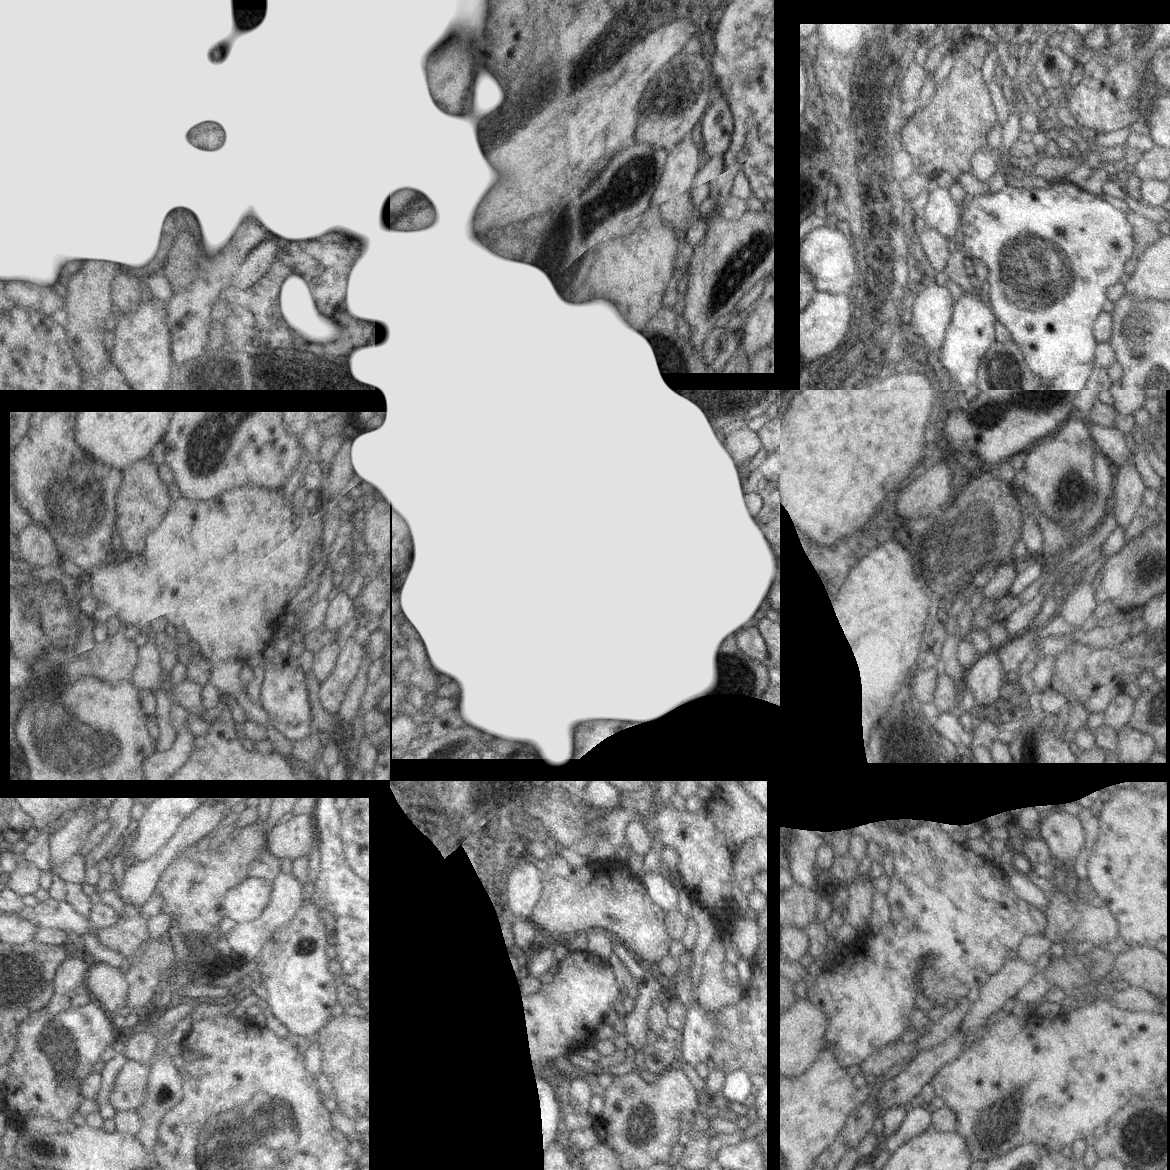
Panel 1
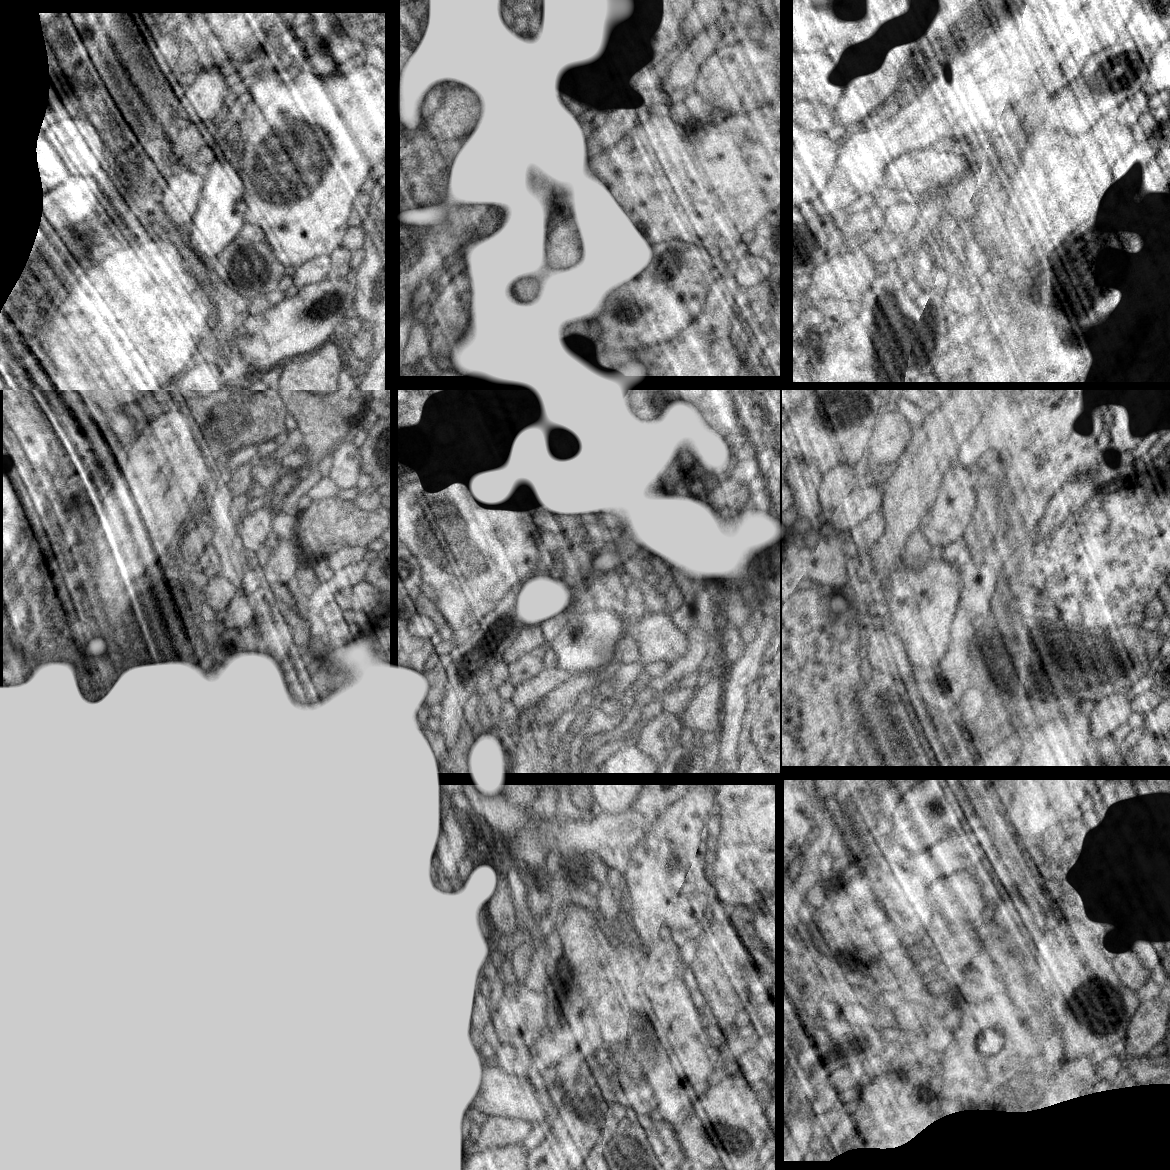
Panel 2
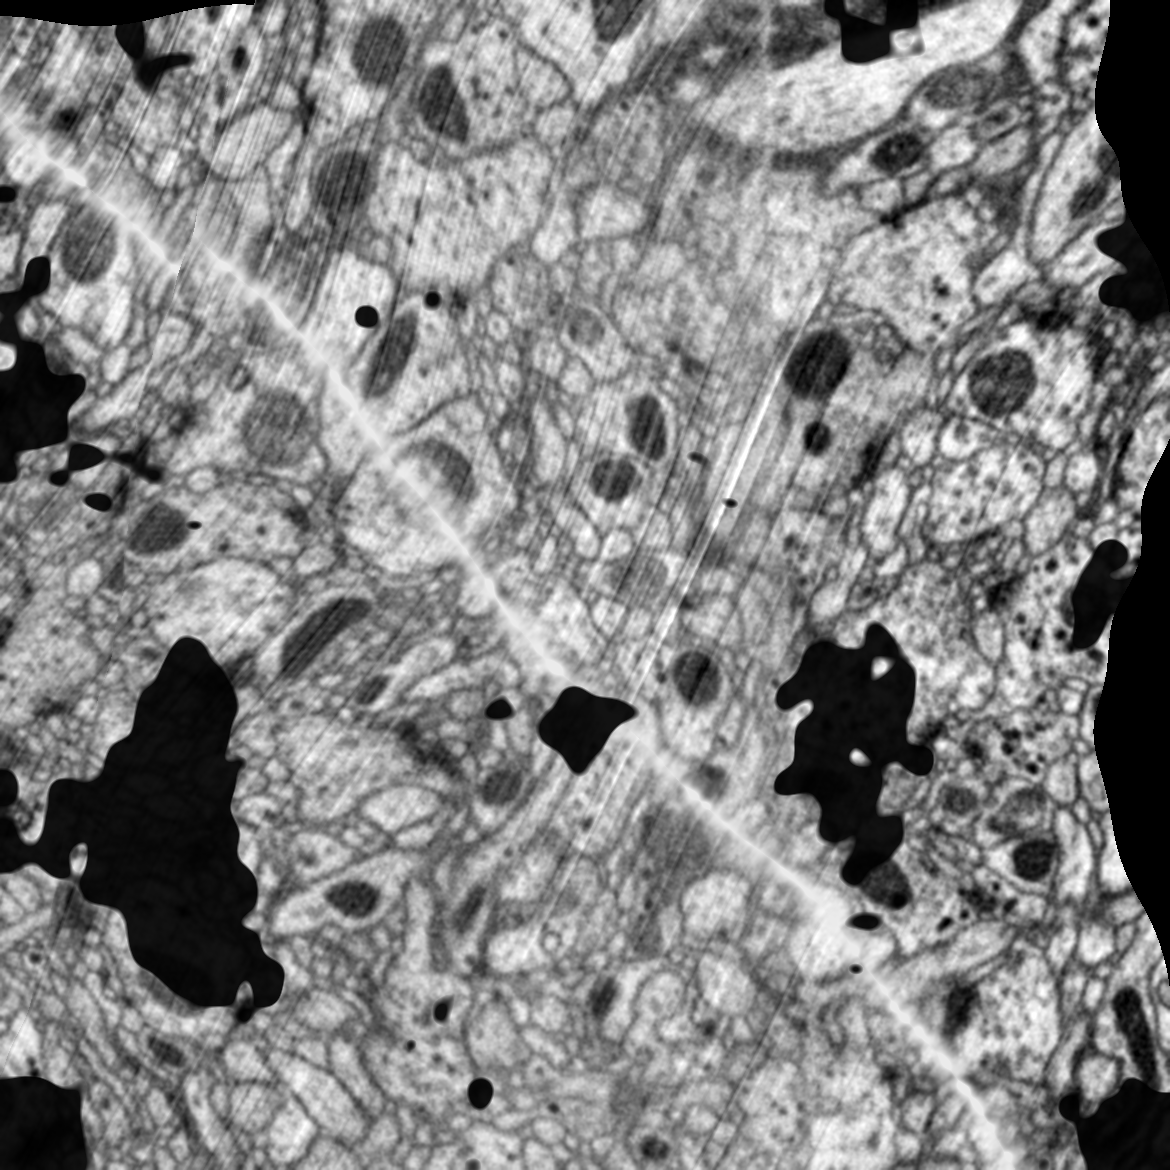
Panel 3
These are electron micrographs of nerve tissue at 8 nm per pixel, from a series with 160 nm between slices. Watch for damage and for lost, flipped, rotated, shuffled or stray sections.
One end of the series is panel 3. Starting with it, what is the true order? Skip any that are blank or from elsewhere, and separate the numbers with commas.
3, 2, 1

